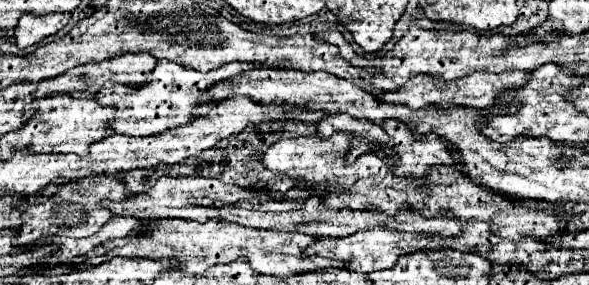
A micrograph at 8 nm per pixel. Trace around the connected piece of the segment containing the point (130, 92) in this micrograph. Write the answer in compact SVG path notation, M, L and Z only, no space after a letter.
M160 61L152 73L152 81L142 87L130 87L107 81L96 94L100 105L116 107L116 115L110 123L110 129L124 135L154 135L166 129L184 125L194 119L194 115L206 115L212 109L212 103L196 105L198 97L210 87L210 73L200 73L186 69L176 63Z

